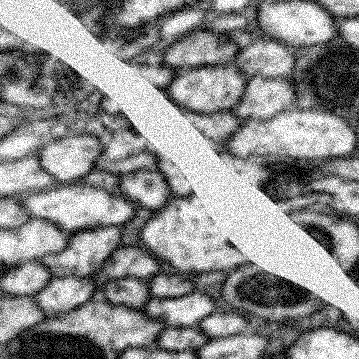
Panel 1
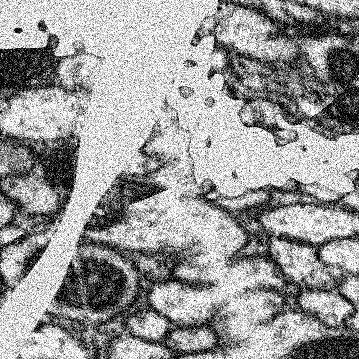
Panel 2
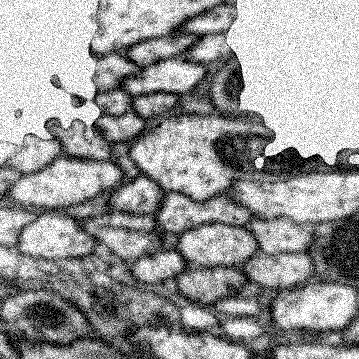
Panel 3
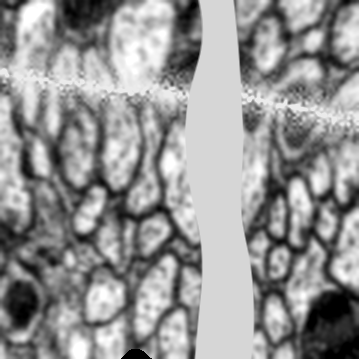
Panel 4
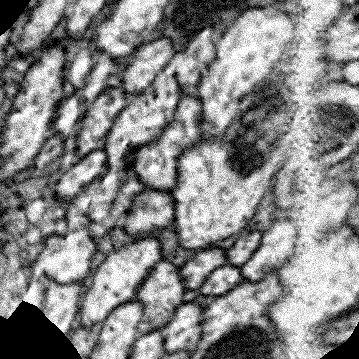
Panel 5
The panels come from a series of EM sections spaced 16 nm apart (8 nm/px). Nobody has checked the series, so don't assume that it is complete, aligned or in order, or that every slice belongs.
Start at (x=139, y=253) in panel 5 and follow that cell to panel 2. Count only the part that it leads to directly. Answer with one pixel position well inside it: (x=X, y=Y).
(x=311, y=225)

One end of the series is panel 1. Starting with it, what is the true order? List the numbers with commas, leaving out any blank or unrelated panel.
1, 3, 4, 5, 2

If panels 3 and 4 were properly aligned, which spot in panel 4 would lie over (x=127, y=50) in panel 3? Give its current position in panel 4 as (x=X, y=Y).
(x=330, y=241)

